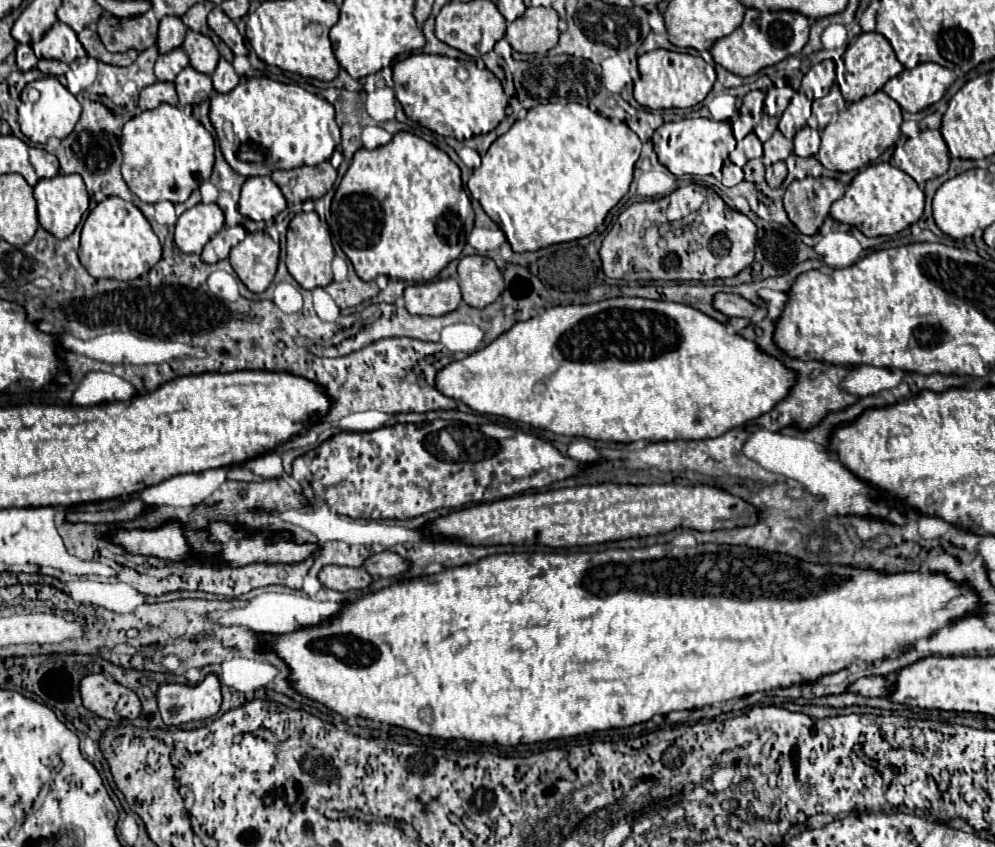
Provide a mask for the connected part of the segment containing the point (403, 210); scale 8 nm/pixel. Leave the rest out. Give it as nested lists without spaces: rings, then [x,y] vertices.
[[[398,132],[388,144],[376,150],[360,148],[354,154],[352,164],[332,198],[332,224],[336,226],[340,248],[362,280],[374,280],[384,274],[404,282],[428,282],[436,278],[448,262],[462,254],[474,226],[474,210],[462,188],[460,168],[450,156],[420,136]]]

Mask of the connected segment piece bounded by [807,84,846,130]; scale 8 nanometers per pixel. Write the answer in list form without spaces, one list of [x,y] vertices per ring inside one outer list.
[[[834,84],[827,96],[816,99],[812,103],[812,118],[809,118],[807,125],[813,129],[824,129],[833,119],[832,114],[837,109],[845,109],[846,101],[844,100],[839,86]]]

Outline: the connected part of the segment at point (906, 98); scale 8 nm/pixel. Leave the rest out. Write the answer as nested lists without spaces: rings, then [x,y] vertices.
[[[928,62],[890,78],[884,92],[906,112],[920,112],[938,102],[956,80],[956,74],[940,64]]]

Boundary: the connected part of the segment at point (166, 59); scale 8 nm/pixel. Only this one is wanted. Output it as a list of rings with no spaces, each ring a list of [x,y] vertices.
[[[174,48],[172,52],[158,56],[156,66],[154,66],[154,74],[162,82],[172,82],[178,76],[178,72],[182,68],[186,68],[188,64],[190,64],[188,54],[182,48]]]

